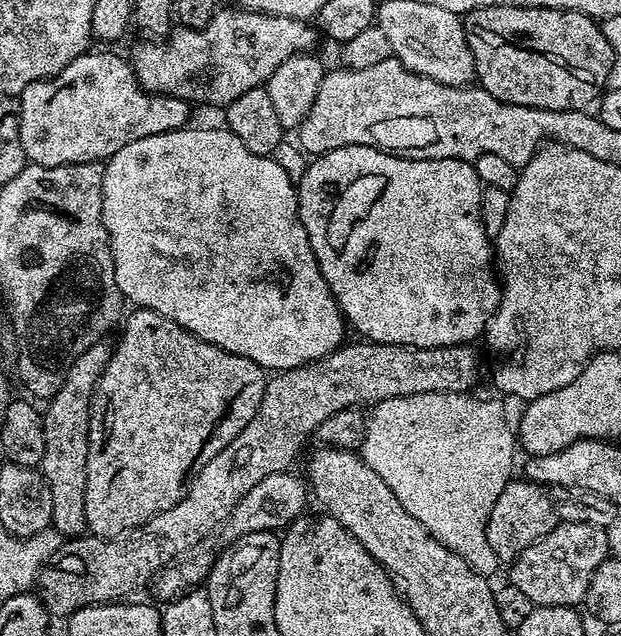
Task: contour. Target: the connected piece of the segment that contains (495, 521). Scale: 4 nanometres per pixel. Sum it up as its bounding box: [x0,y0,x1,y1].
[486,478,559,562]

